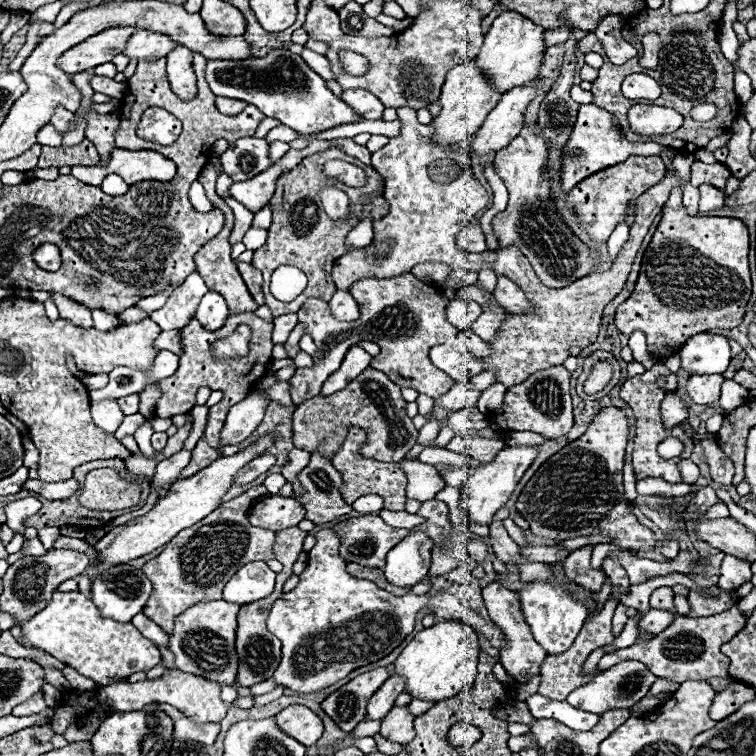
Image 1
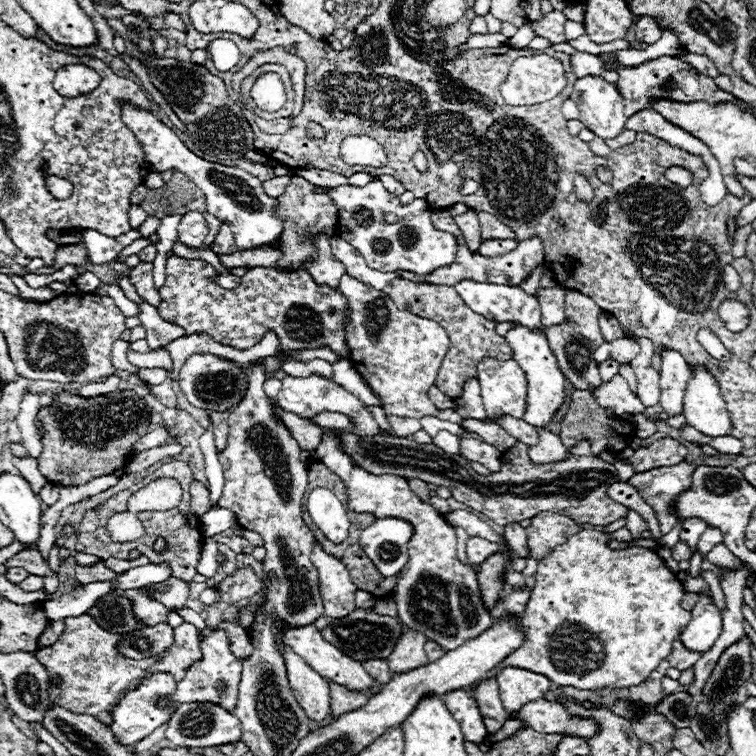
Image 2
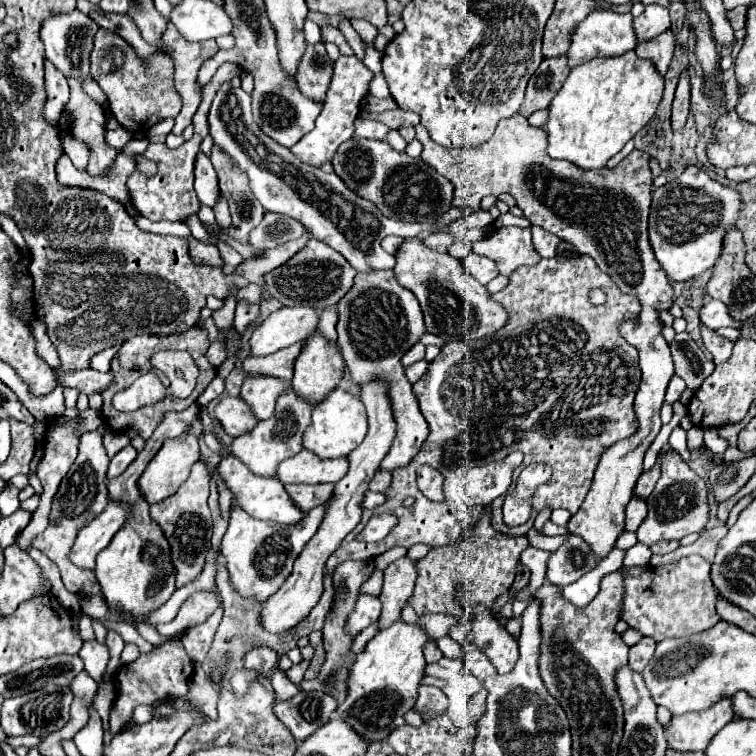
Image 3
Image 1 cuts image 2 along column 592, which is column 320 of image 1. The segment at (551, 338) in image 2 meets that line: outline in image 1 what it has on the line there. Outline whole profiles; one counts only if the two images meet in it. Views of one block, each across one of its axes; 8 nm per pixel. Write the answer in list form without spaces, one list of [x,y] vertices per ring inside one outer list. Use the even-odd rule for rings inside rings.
[[[406,272],[388,280],[356,282],[350,293],[357,301],[360,311],[360,318],[354,322],[334,320],[328,310],[328,302],[322,302],[318,298],[310,298],[298,310],[298,322],[306,326],[306,334],[314,338],[314,344],[318,346],[322,356],[314,358],[314,368],[298,368],[290,378],[290,396],[296,406],[320,394],[320,386],[324,384],[324,380],[340,368],[348,348],[360,340],[376,342],[382,348],[384,366],[394,368],[384,370],[384,374],[388,374],[388,378],[392,378],[392,382],[402,388],[414,388],[418,394],[440,398],[454,386],[454,380],[432,366],[428,356],[428,350],[432,346],[452,342],[458,334],[458,330],[444,318],[444,306],[448,304],[448,300],[442,298],[434,286],[428,286],[426,292],[426,284],[414,274]]]

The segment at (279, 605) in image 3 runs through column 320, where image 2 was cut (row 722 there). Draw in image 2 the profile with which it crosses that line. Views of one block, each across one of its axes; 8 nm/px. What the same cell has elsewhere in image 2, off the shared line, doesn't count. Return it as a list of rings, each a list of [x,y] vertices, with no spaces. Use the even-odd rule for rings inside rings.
[[[540,698],[540,702],[524,704],[518,712],[510,714],[510,718],[522,720],[526,728],[532,728],[536,732],[582,736],[586,740],[590,738],[590,734],[596,734],[596,722],[570,718],[564,706],[560,706],[558,702],[548,702],[544,698]]]

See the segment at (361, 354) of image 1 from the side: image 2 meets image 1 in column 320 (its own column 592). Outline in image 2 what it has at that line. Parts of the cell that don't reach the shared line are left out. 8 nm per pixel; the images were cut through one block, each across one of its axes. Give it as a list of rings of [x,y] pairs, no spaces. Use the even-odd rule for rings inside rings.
[[[616,374],[610,382],[602,382],[592,396],[596,398],[596,402],[600,402],[600,406],[604,408],[612,408],[612,412],[616,416],[624,416],[624,414],[640,414],[644,412],[644,404],[638,400],[636,394],[630,392],[626,380]]]

